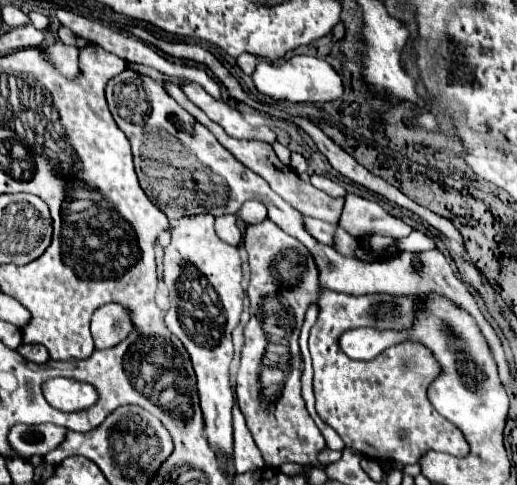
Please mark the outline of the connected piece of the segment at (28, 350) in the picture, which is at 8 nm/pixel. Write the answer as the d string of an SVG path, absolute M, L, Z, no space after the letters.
M21 343L17 347L17 351L27 359L27 361L33 361L33 363L47 363L49 361L49 353L45 347L41 345L29 345L29 343Z

